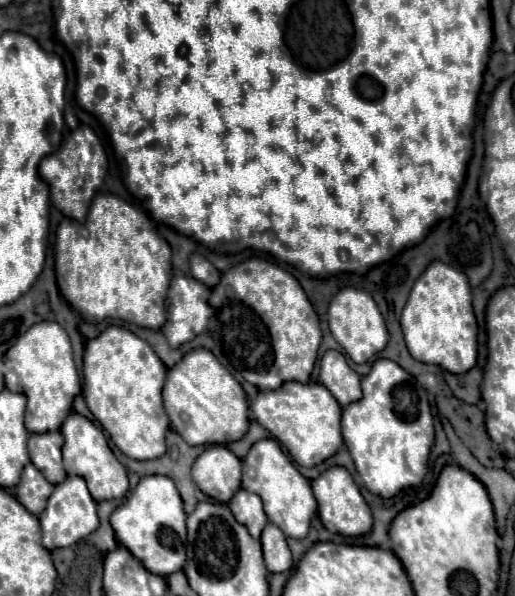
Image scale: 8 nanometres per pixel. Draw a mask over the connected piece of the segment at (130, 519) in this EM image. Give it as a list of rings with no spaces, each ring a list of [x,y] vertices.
[[[163,475],[143,477],[135,491],[111,515],[117,541],[127,547],[143,565],[161,577],[183,569],[185,563],[185,511],[175,483]]]

